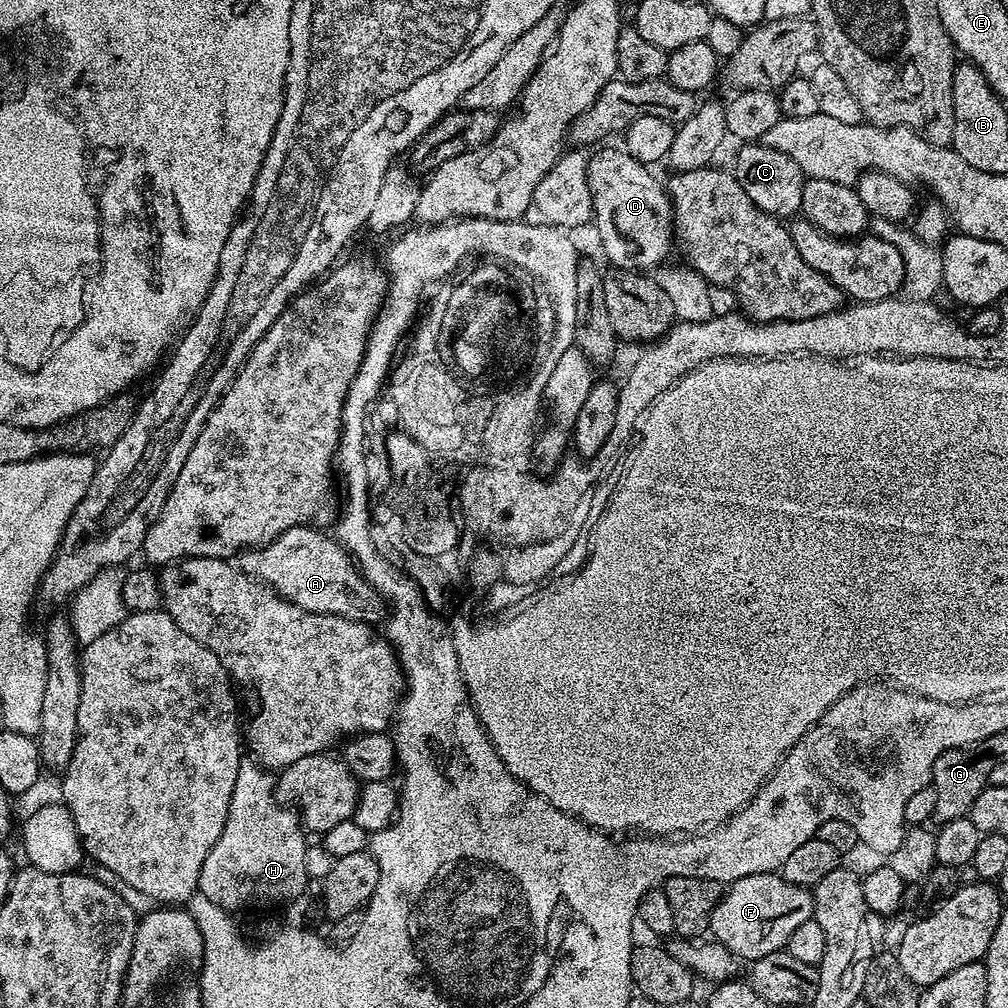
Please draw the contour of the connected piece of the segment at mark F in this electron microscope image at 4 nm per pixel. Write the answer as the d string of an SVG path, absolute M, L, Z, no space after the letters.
M775 872L750 874L750 878L738 878L727 885L724 897L718 906L714 906L714 914L710 918L710 936L715 943L726 946L737 960L751 962L781 951L790 934L813 916L809 889L792 884Z

